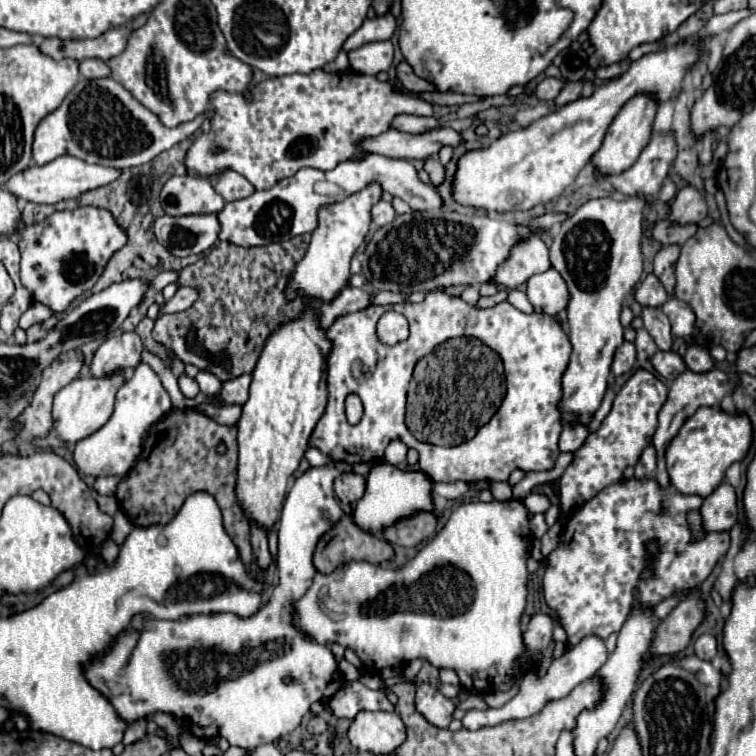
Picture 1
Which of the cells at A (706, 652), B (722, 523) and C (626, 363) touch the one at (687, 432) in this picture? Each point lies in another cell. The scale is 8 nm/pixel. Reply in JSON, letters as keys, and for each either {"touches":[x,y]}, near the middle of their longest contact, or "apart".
{"A":"apart","B":{"touches":[713,491]},"C":"apart"}

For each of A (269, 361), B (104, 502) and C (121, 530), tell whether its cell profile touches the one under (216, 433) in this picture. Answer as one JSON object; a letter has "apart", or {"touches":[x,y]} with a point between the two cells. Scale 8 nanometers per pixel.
{"A":{"touches":[236,477]},"B":{"touches":[117,500]},"C":{"touches":[126,517]}}

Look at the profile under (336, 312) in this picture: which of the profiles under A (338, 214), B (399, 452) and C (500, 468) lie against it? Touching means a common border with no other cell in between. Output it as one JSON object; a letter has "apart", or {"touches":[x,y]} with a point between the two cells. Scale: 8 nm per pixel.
{"A":{"touches":[334,296]},"B":"apart","C":{"touches":[345,316]}}

